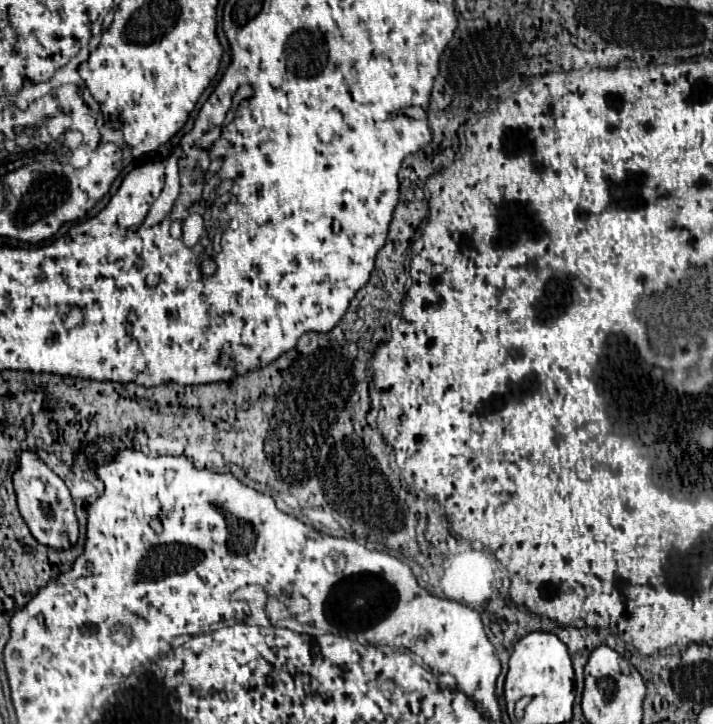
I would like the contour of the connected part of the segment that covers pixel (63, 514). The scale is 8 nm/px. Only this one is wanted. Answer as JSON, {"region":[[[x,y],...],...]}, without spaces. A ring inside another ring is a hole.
{"region":[[[18,451],[18,469],[12,475],[12,483],[20,515],[24,517],[36,541],[48,547],[72,547],[78,539],[78,521],[70,491],[64,481],[38,457],[36,451]]]}

